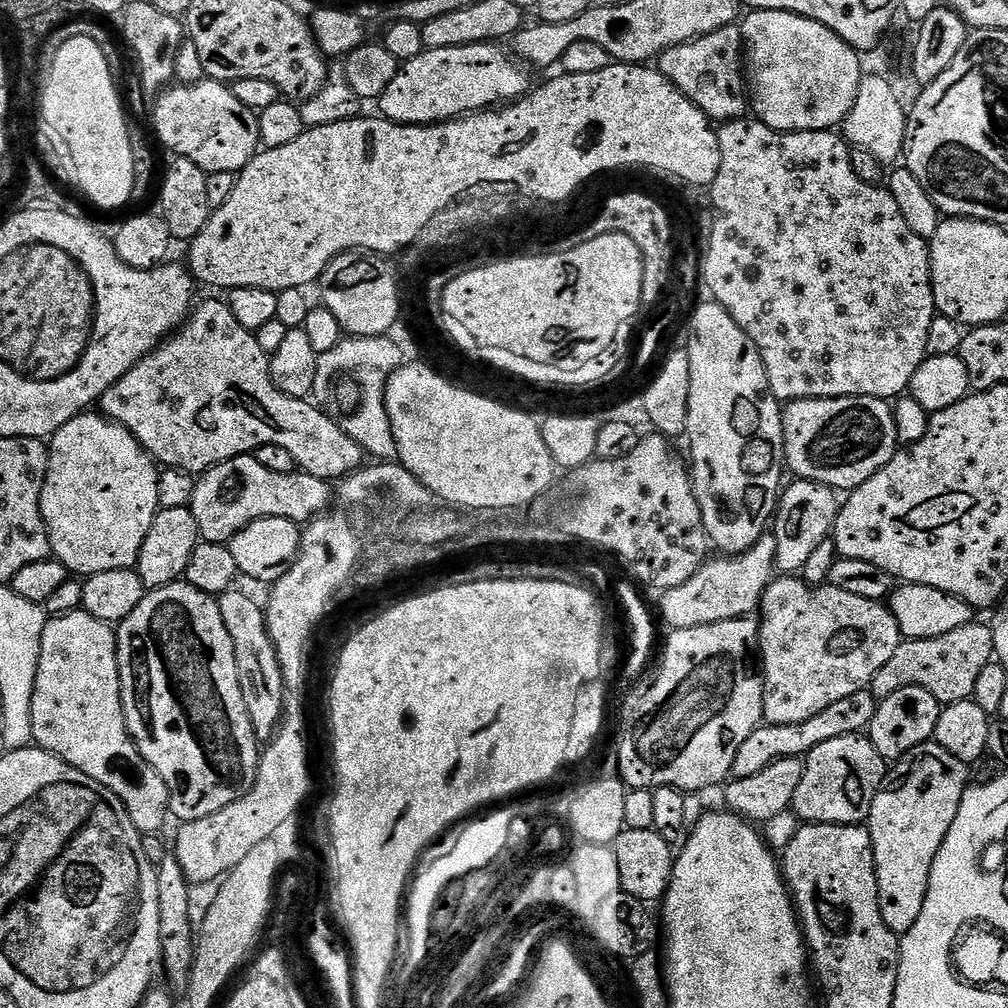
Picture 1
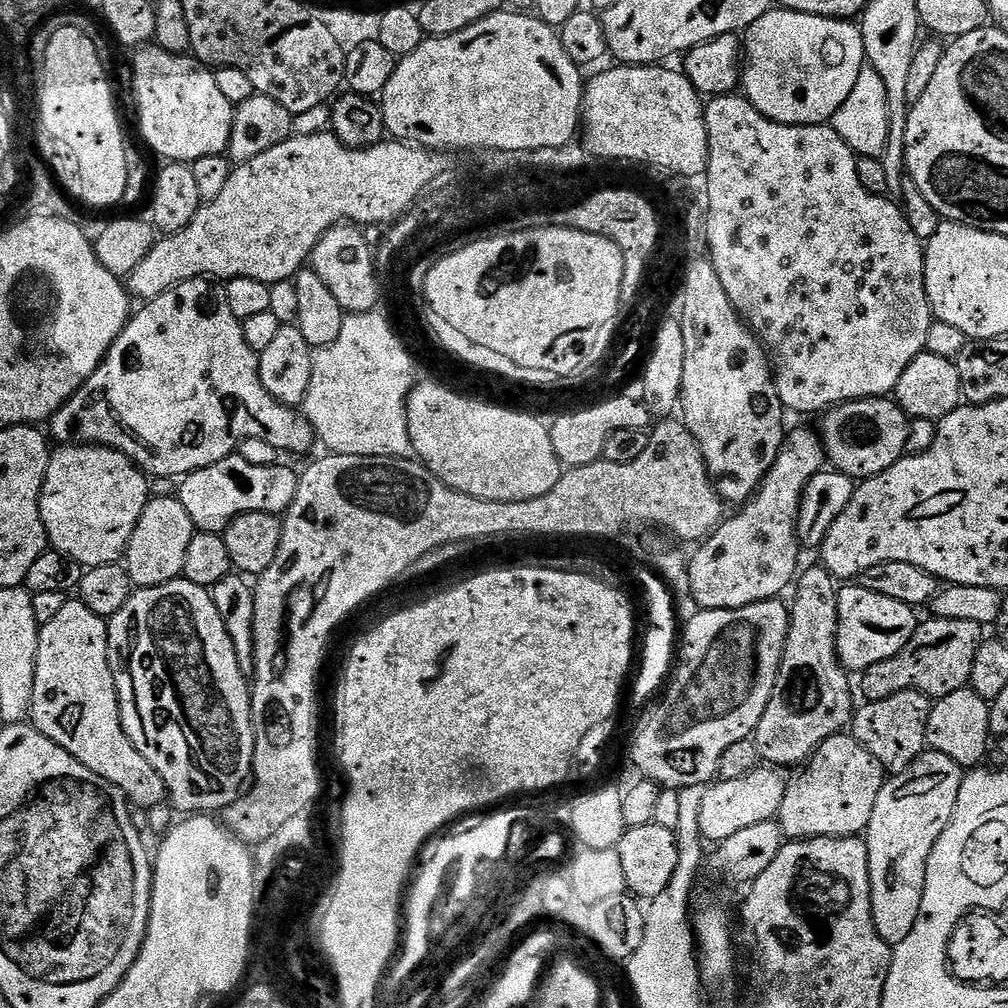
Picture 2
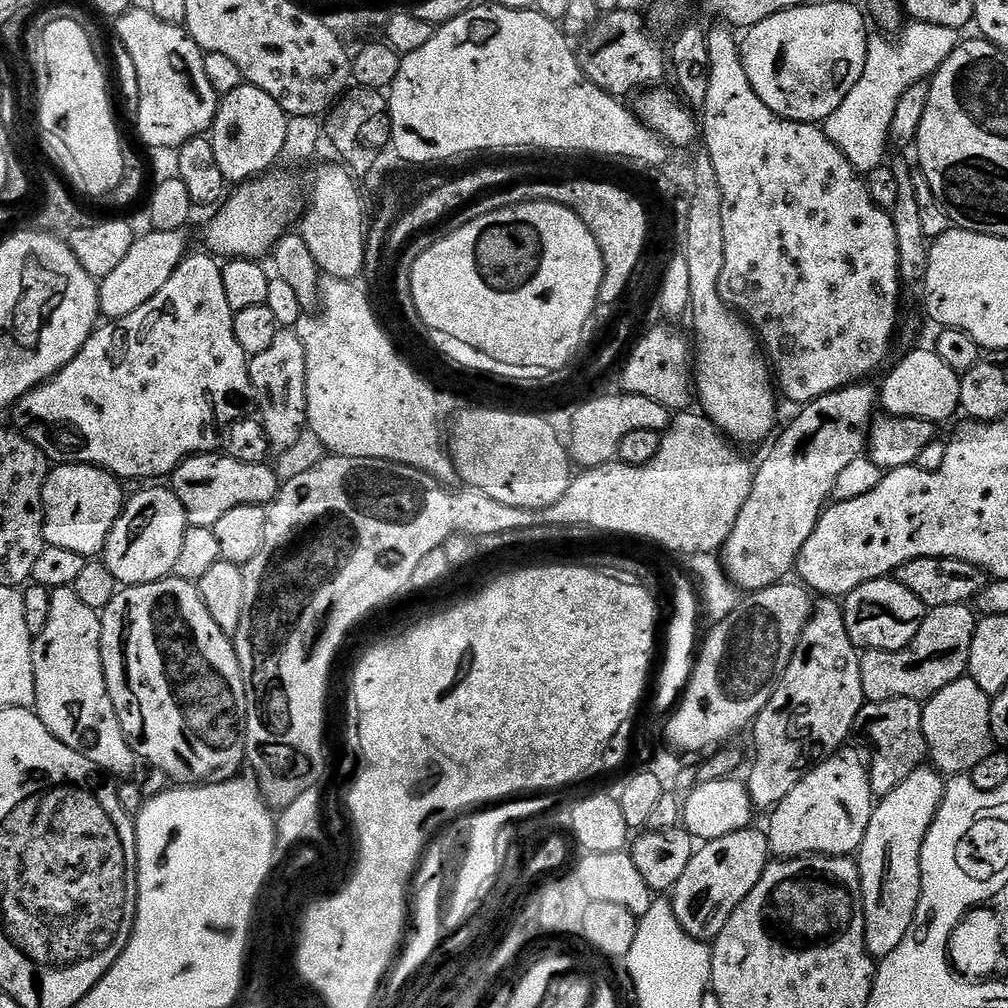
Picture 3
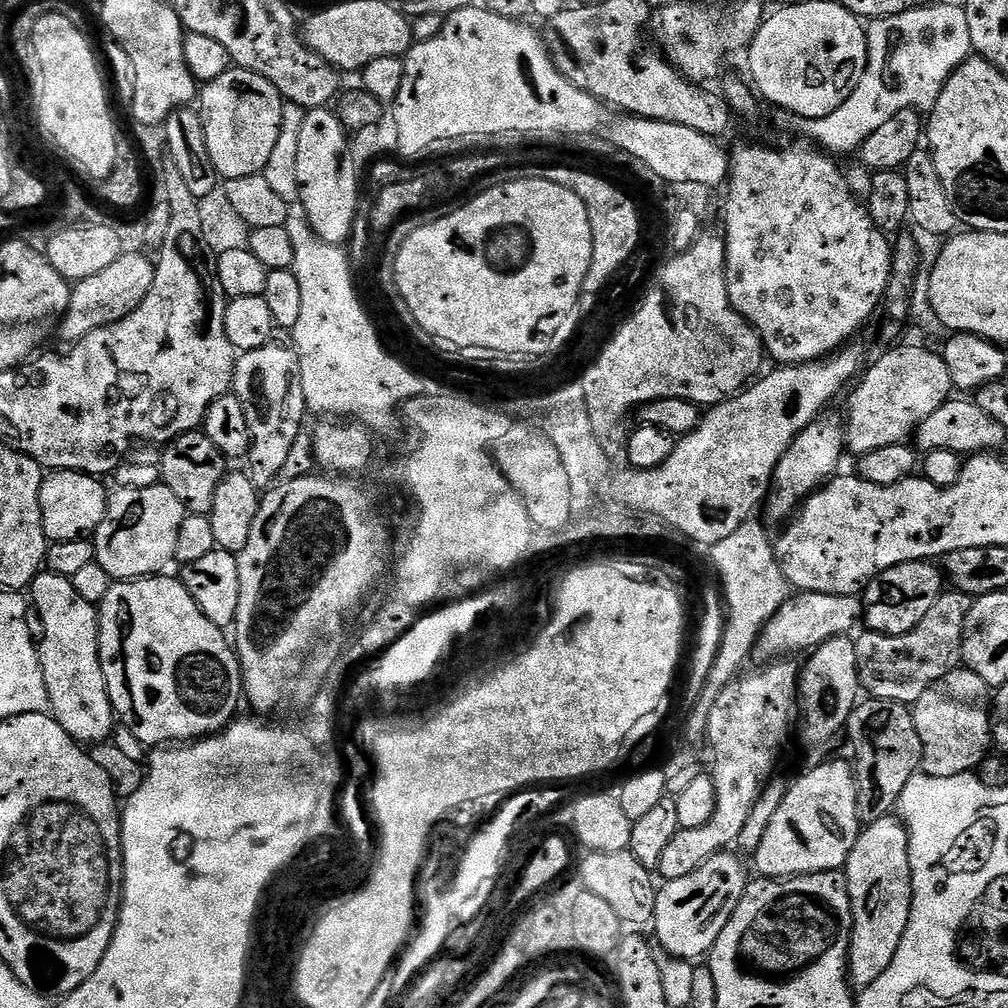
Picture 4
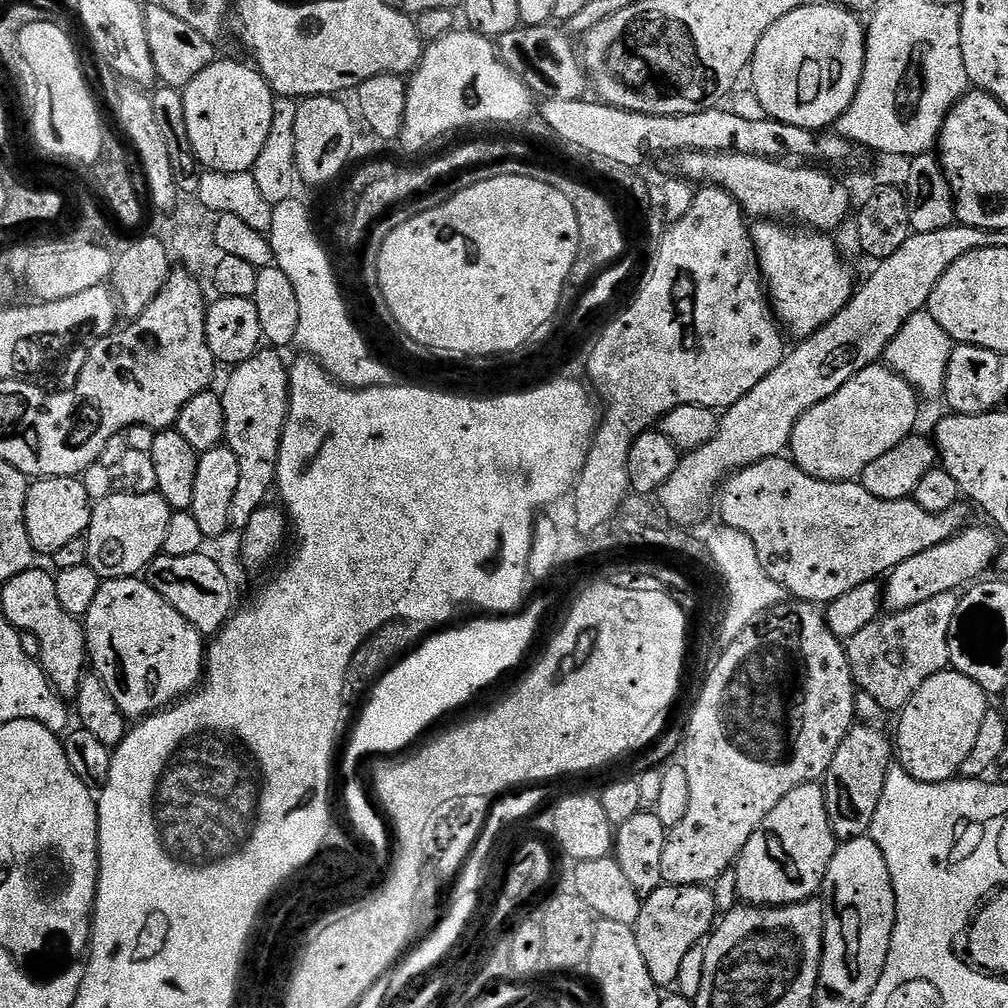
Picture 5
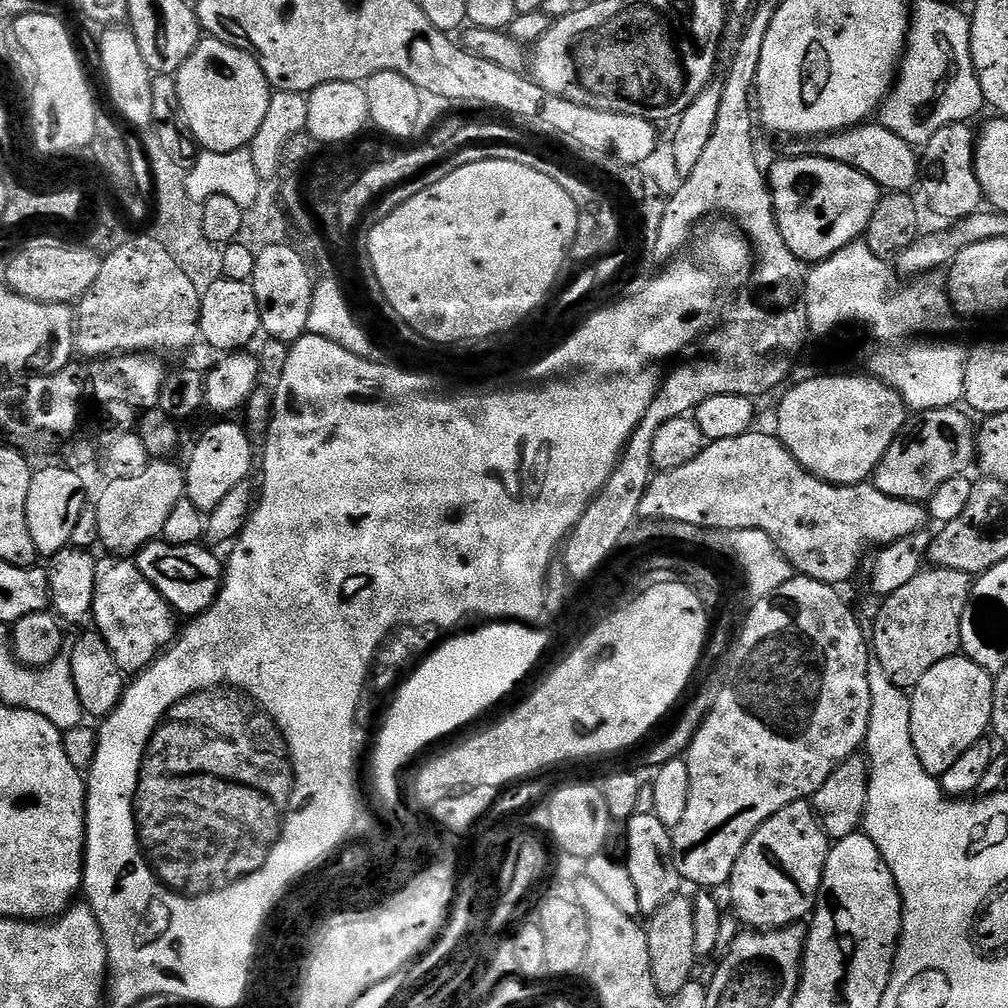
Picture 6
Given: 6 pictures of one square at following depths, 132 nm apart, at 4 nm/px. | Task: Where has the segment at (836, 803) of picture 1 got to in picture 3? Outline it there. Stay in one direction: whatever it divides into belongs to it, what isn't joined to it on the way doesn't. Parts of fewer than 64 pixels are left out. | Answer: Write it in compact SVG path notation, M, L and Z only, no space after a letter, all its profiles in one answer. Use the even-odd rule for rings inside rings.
M841 750L829 756L811 768L782 798L782 802L771 809L772 817L768 820L766 831L768 833L768 847L771 855L776 858L795 858L797 856L847 856L859 853L860 843L864 841L866 830L870 826L870 818L874 807L874 797L870 778L868 777L869 765L856 752Z

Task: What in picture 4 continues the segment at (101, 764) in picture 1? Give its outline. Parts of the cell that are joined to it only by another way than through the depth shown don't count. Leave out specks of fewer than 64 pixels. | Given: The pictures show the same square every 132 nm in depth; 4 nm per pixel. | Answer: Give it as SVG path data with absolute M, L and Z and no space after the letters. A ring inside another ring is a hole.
M47 570L40 571L33 578L30 585L31 592L31 603L35 612L42 618L44 627L44 639L39 641L38 647L42 674L46 678L50 715L59 722L62 730L66 730L66 734L70 734L70 738L74 738L81 746L100 744L104 739L107 741L113 735L114 713L106 678L100 665L100 618L97 605L86 602L86 598L82 598L82 594L74 590L69 577L59 576Z

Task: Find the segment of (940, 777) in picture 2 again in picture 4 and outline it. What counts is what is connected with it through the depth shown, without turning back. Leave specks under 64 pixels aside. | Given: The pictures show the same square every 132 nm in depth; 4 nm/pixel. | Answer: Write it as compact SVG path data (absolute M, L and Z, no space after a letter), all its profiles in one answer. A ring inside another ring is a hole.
M895 815L875 820L861 831L843 869L852 903L852 941L848 947L850 980L857 989L869 988L894 962L898 942L906 934L912 909L912 871L908 857L908 831Z

